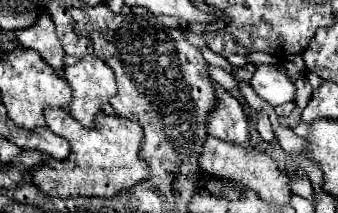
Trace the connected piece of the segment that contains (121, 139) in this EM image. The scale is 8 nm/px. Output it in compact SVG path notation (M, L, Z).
M52 109L48 111L48 127L56 135L64 137L72 153L66 161L56 161L48 157L44 167L32 171L34 185L50 197L114 197L124 189L130 189L150 177L148 163L140 157L140 147L144 131L138 123L116 115L98 115L96 127L82 127L68 111Z

